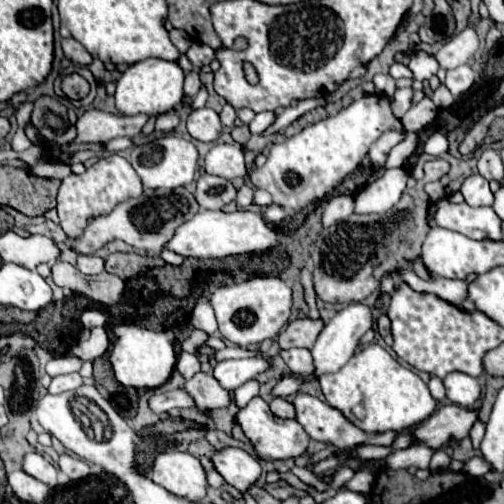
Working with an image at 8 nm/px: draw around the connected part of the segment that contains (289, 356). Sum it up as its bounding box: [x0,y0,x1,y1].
[280,348,314,376]

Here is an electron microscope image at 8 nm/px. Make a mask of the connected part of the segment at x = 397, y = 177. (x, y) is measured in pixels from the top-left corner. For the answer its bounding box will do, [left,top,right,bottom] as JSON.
[354,168,408,214]

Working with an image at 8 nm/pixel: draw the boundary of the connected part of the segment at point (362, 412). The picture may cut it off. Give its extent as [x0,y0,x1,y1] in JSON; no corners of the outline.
[320,344,436,432]

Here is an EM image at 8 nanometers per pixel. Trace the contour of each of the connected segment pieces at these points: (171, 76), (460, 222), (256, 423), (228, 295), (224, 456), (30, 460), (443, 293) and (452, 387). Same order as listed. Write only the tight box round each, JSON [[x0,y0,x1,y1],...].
[[114,58,184,135],[434,198,502,240],[236,396,310,460],[210,276,292,348],[212,448,262,492],[22,452,58,488],[398,270,468,304],[444,372,480,408]]

